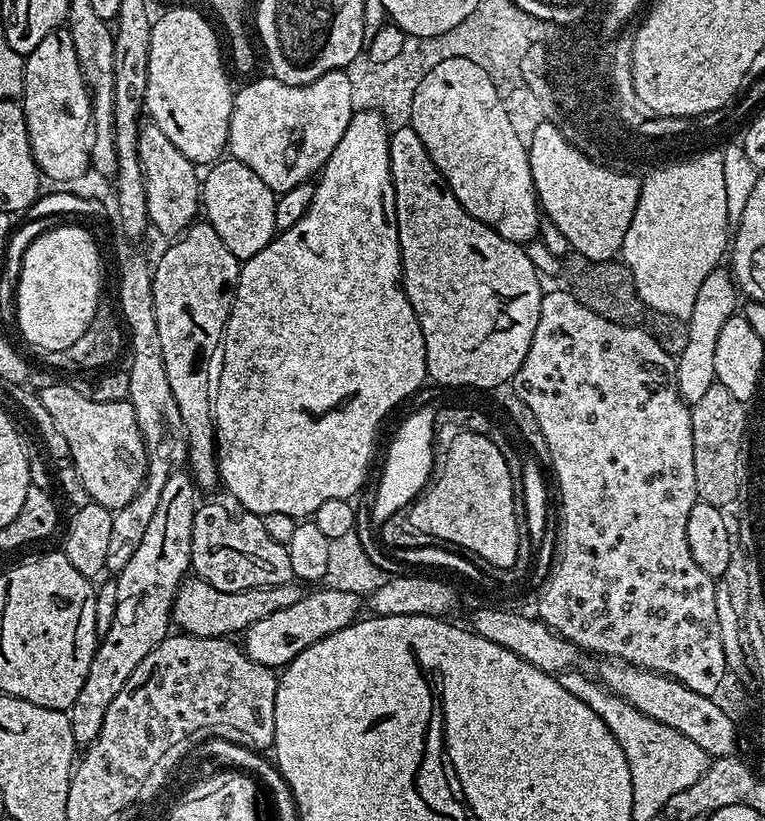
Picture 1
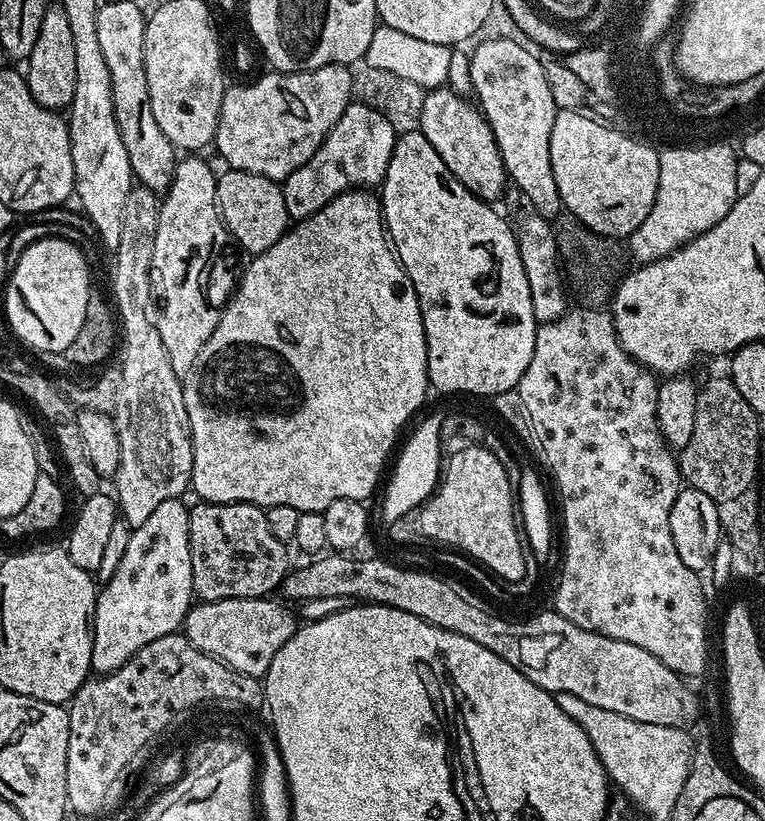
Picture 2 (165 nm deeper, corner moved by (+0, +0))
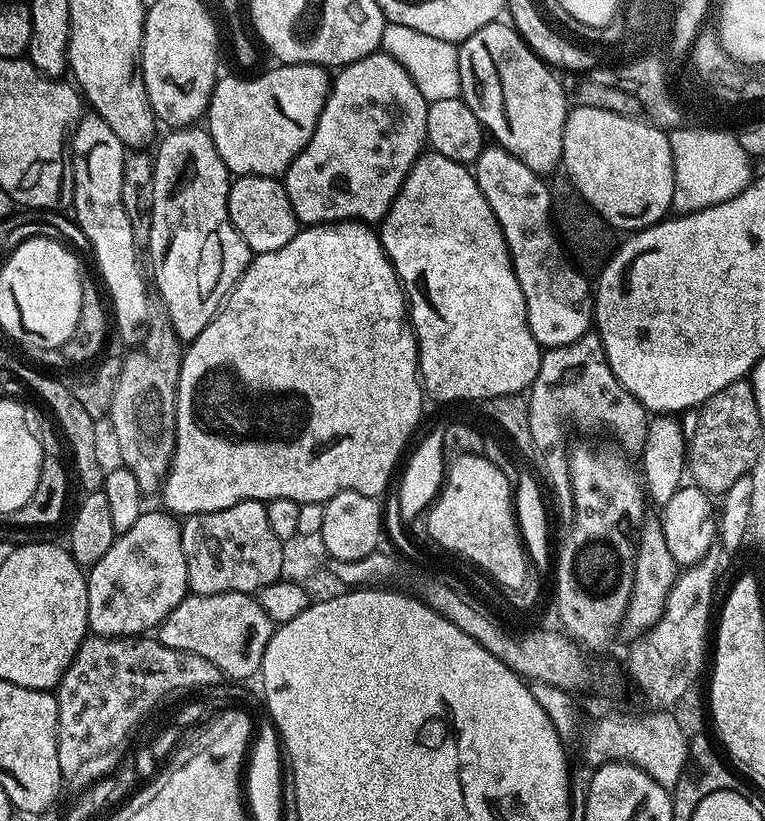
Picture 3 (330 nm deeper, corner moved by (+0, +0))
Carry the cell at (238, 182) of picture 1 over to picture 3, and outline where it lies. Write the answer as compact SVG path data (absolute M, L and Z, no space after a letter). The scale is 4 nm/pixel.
M237 176L228 186L228 216L253 253L278 250L298 231L298 221L283 183L275 176Z

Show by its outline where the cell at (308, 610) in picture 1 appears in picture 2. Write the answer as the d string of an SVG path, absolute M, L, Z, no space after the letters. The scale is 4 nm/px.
M234 598L233 600L206 600L191 605L182 625L182 635L198 650L202 650L215 660L222 661L228 667L247 676L263 677L270 662L286 642L295 634L298 620L288 616L288 612L276 601L276 598Z

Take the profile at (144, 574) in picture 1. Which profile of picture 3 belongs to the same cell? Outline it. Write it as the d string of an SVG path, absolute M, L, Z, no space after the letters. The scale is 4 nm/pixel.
M149 510L143 511L138 520L136 520L134 526L130 530L121 533L115 543L112 544L110 550L98 560L94 565L91 565L89 572L87 573L86 579L88 582L87 598L88 598L88 610L87 620L89 629L97 636L107 636L109 638L136 638L141 634L148 634L151 630L159 629L161 621L168 616L170 610L179 606L181 601L184 600L188 594L188 575L186 574L186 560L185 551L182 550L181 544L181 525L165 511L159 510L160 512L149 512Z

